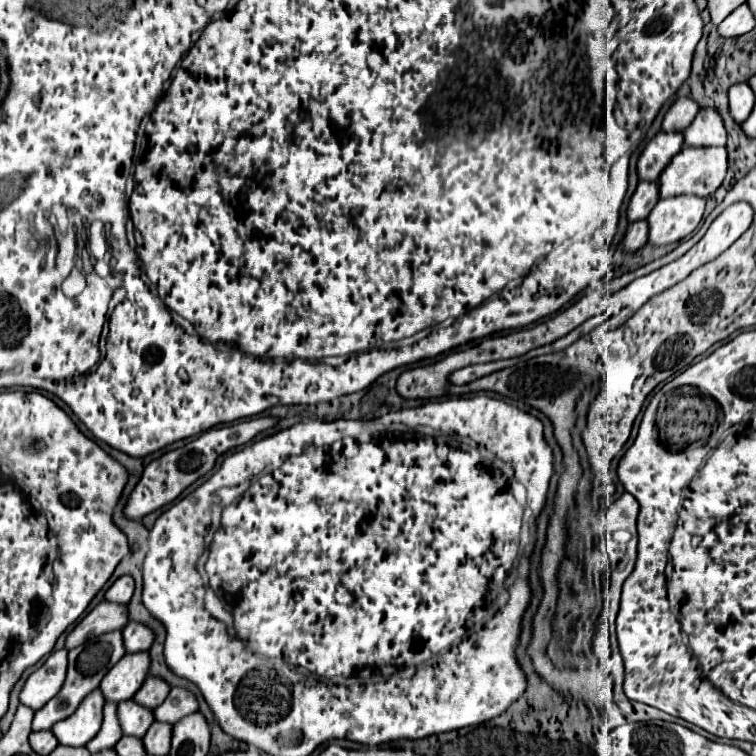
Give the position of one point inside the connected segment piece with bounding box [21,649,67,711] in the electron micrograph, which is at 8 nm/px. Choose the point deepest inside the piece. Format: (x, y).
(44, 684)

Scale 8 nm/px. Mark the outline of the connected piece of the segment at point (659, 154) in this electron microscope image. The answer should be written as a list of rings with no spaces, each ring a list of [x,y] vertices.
[[[659,131],[643,149],[637,171],[639,179],[657,181],[661,171],[669,165],[669,161],[681,151],[683,147],[683,133],[665,133]]]

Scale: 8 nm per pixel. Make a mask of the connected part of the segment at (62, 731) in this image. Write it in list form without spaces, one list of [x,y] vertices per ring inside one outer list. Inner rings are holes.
[[[101,689],[91,691],[81,701],[81,705],[77,707],[77,711],[71,717],[53,725],[53,731],[55,731],[55,737],[59,739],[59,743],[71,745],[71,747],[87,745],[87,741],[91,741],[101,729],[103,705],[105,705],[105,697],[103,697]]]

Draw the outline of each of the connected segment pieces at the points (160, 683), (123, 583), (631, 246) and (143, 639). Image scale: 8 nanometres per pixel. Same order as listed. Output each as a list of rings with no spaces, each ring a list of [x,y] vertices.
[[[147,677],[145,683],[143,683],[141,689],[135,693],[133,699],[135,699],[137,703],[149,707],[149,709],[155,709],[155,707],[159,707],[159,705],[165,701],[165,697],[169,695],[169,689],[171,689],[169,683],[163,681],[161,677]]]
[[[123,575],[123,577],[119,577],[119,579],[109,587],[109,591],[105,593],[105,599],[107,599],[107,601],[115,601],[115,603],[129,603],[129,599],[131,599],[131,595],[133,595],[133,589],[135,589],[133,577],[131,577],[131,575]]]
[[[641,219],[641,221],[635,221],[631,223],[625,239],[623,239],[623,249],[625,251],[637,251],[639,247],[643,247],[649,239],[649,225],[647,225],[647,219]]]
[[[129,621],[123,629],[123,641],[125,641],[127,653],[149,651],[149,647],[153,645],[153,639],[155,639],[155,633],[139,621]]]

